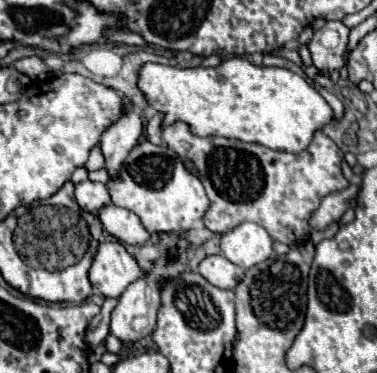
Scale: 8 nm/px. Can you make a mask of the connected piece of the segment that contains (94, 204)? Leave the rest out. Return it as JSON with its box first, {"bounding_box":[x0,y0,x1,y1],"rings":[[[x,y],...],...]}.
{"bounding_box":[76,181,112,215],"rings":[[[84,181],[84,183],[76,185],[76,201],[84,211],[90,211],[94,215],[102,207],[112,203],[108,187],[102,183],[92,183],[92,181]]]}

